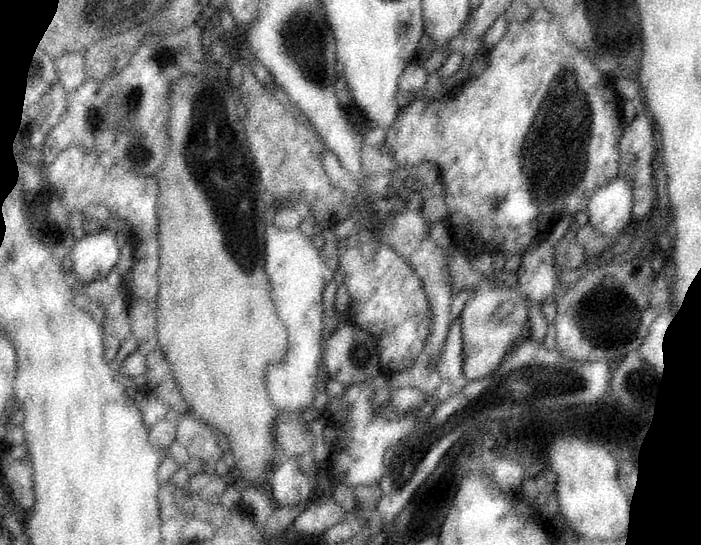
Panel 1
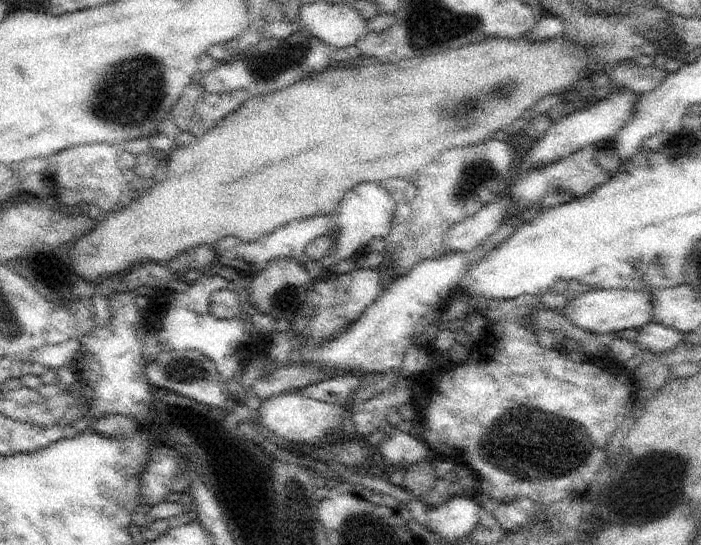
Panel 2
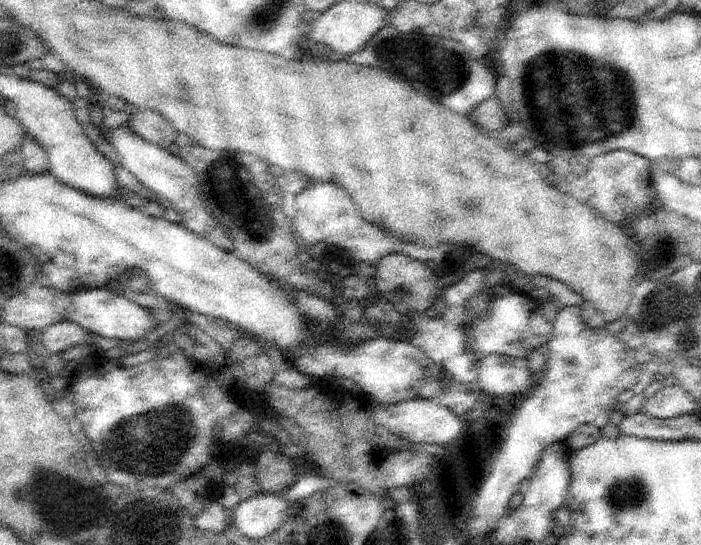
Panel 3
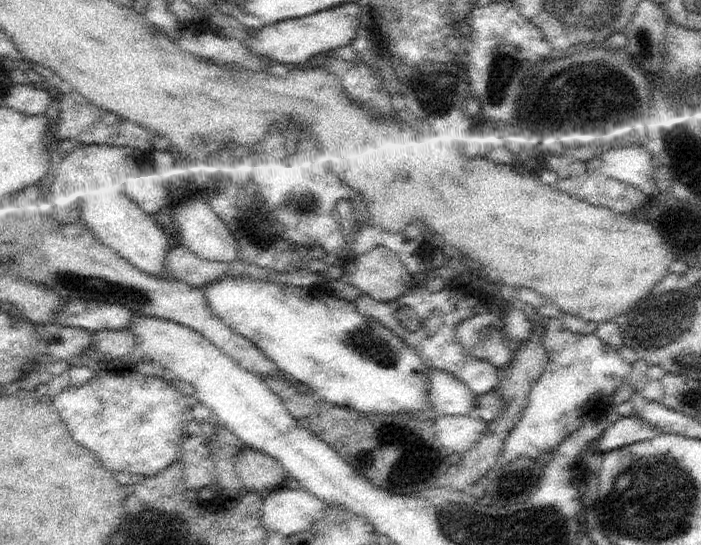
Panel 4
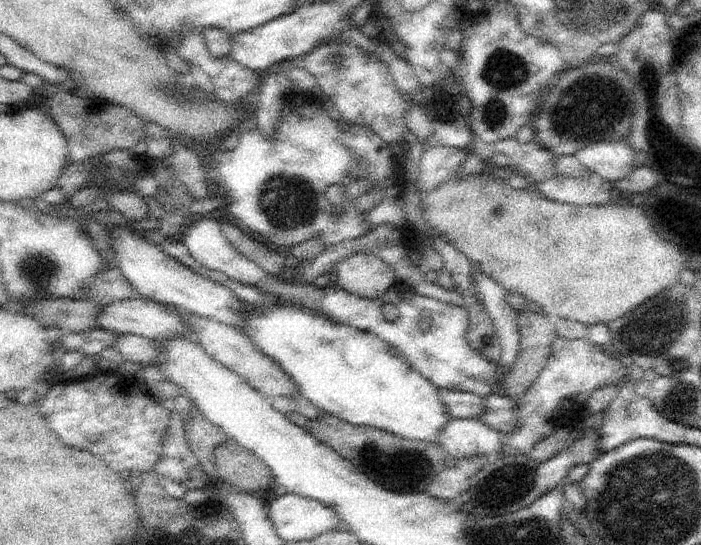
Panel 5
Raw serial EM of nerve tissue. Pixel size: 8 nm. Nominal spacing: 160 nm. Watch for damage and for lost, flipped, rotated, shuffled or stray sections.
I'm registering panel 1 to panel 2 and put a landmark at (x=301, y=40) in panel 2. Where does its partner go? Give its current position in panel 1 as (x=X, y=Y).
(x=112, y=269)

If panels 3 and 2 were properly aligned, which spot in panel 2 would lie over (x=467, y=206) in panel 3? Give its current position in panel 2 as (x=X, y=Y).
(x=233, y=206)

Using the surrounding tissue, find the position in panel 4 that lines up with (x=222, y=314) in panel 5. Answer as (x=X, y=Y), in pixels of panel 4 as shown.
(x=227, y=313)

